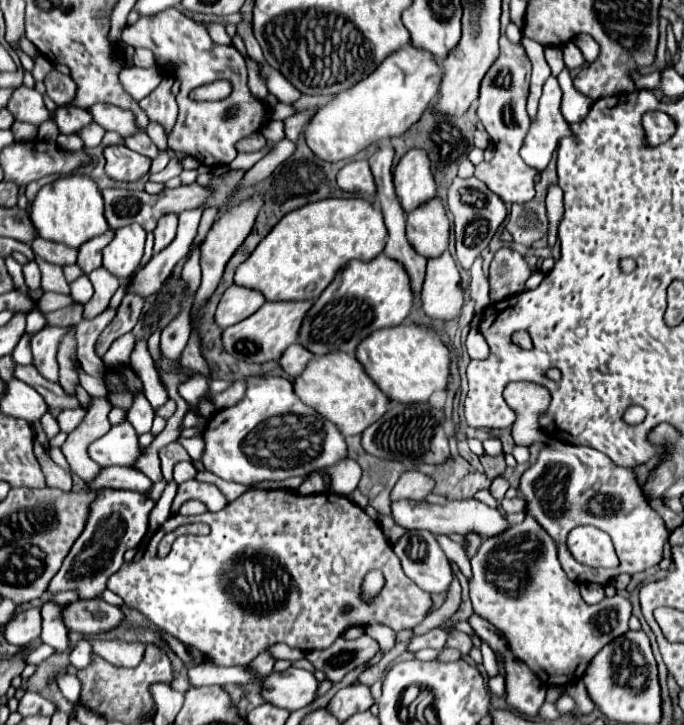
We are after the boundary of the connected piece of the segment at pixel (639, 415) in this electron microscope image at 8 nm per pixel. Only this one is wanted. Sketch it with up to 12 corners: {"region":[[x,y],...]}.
{"region":[[638,405],[630,406],[623,415],[630,425],[641,423],[646,411]]}

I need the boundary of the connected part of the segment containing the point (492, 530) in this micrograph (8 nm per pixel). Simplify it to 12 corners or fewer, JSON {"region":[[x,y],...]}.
{"region":[[398,500],[392,518],[406,530],[432,534],[478,532],[508,528],[494,508],[476,500],[444,506]]}

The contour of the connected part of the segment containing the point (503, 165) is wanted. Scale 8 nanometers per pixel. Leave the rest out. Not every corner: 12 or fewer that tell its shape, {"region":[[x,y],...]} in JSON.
{"region":[[500,36],[482,78],[478,118],[494,144],[475,166],[506,204],[535,196],[518,154],[530,128],[530,60]]}

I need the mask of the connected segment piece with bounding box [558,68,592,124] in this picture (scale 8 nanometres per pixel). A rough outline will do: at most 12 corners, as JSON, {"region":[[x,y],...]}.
{"region":[[568,68],[558,74],[562,116],[580,122],[592,100],[572,86]]}

